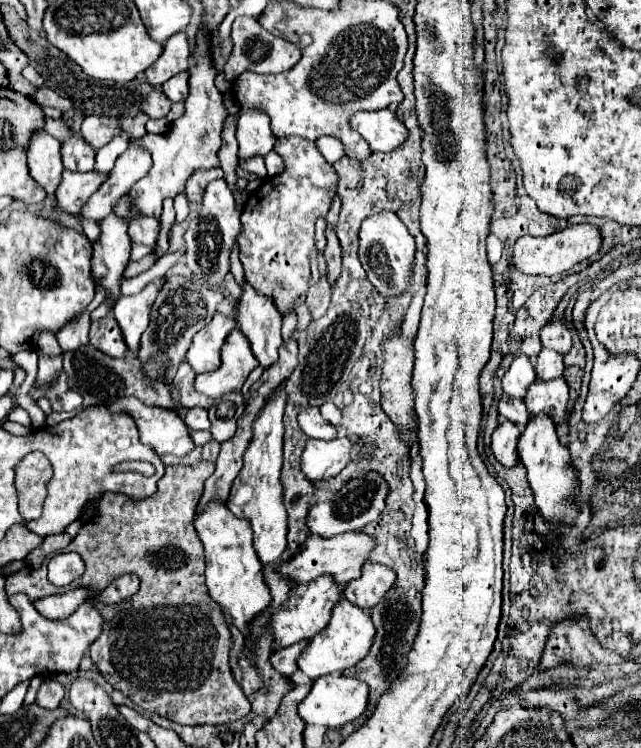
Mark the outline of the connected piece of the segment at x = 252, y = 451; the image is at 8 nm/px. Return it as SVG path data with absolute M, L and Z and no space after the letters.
M286 390L272 392L260 418L254 424L252 442L244 454L244 466L236 476L230 498L226 502L228 510L234 516L240 516L250 522L254 532L254 550L262 564L274 564L280 560L286 550L286 508L282 504L282 488L280 488L280 468L282 468L282 414L286 406Z

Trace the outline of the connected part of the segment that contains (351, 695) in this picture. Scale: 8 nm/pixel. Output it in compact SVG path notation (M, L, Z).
M328 674L328 676L322 676L320 680L314 682L310 694L300 702L298 714L306 724L340 728L346 722L354 722L356 718L360 718L366 712L368 692L370 692L368 684L358 678L350 678L344 674Z

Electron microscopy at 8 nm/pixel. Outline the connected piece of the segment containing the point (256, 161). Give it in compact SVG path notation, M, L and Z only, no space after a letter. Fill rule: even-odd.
M254 156L254 158L248 158L248 160L240 162L240 168L248 170L248 172L254 172L260 178L266 178L266 166L264 166L264 158L262 156Z

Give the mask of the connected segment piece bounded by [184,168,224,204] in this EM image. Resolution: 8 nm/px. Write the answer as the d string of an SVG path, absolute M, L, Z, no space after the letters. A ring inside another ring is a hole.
M210 168L210 170L194 172L194 174L188 178L188 182L186 182L186 190L184 190L186 196L188 196L188 200L190 200L192 204L200 204L202 194L204 194L204 188L206 188L212 180L222 178L222 176L224 176L222 168Z

